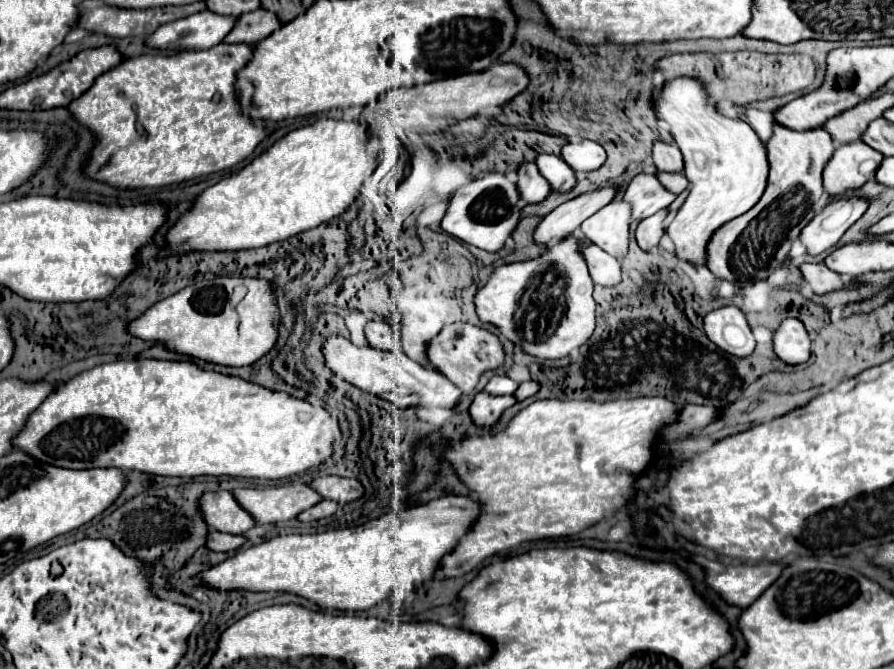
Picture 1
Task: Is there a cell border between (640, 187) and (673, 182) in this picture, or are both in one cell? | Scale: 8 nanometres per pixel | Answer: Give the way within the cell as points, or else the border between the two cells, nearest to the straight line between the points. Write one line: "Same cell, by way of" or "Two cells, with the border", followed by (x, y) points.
Two cells, with the border (657, 175), (657, 178), (660, 180), (660, 183), (662, 183), (662, 185), (664, 185), (664, 187), (668, 189), (668, 191), (675, 193), (677, 196)

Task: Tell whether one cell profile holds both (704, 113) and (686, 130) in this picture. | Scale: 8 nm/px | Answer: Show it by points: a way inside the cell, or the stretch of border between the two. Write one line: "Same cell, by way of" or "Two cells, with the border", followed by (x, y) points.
Same cell, by way of (696, 121)

